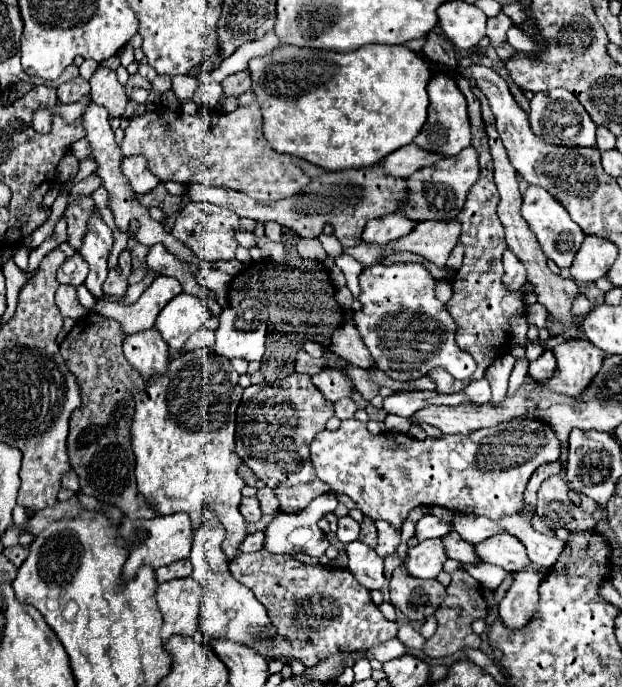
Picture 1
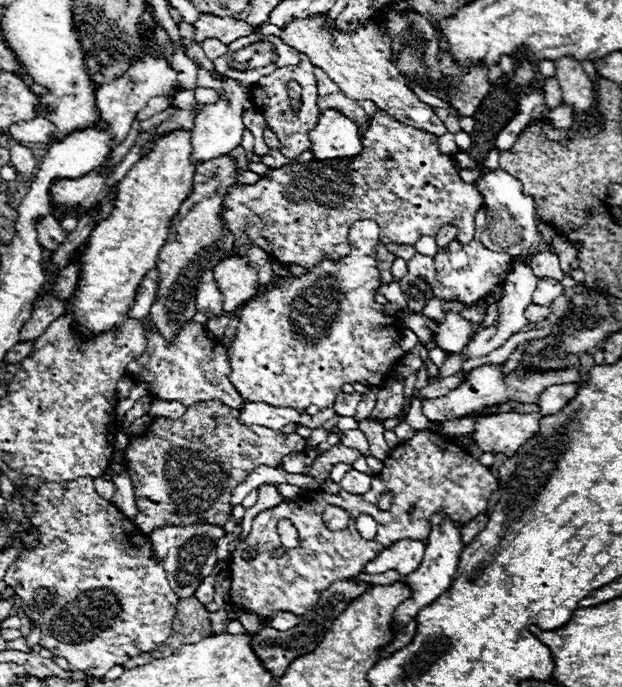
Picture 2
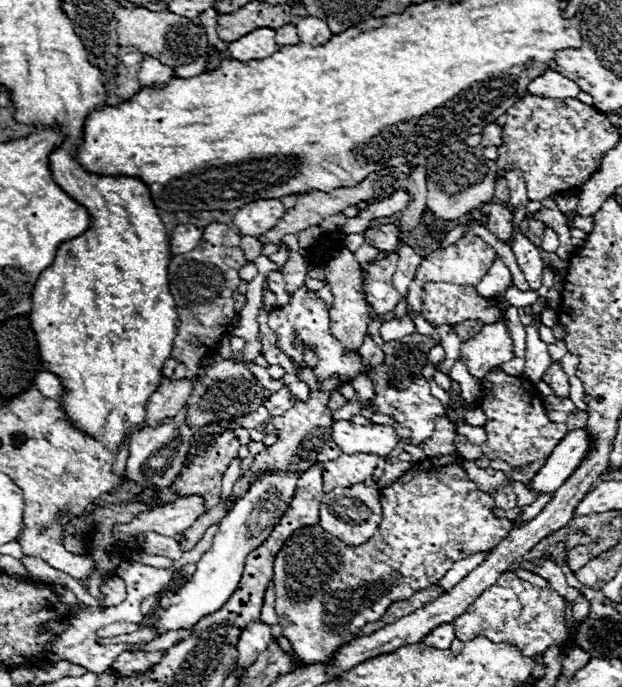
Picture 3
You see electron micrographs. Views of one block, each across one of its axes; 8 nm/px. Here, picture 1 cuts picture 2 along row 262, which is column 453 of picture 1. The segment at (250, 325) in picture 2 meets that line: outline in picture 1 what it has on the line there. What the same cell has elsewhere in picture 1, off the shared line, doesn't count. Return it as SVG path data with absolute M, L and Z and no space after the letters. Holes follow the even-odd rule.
M406 262L406 264L374 264L362 270L360 274L360 304L362 310L354 314L354 326L358 328L362 342L370 350L376 366L398 382L410 382L418 380L426 374L430 374L434 368L448 370L456 380L470 380L476 362L470 358L468 352L462 352L454 340L456 324L446 310L446 306L436 298L434 294L436 280L432 274L420 264L420 262Z

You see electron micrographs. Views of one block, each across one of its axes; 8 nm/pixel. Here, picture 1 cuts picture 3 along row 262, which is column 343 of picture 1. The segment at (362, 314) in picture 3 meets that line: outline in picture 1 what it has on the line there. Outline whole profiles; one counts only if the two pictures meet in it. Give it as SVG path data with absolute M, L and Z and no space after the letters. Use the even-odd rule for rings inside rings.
M350 322L342 324L340 328L336 328L332 332L330 350L334 354L338 354L340 358L344 358L350 366L358 366L358 368L372 368L374 366L374 360L370 358L370 352L362 344L362 338L360 338L356 326Z

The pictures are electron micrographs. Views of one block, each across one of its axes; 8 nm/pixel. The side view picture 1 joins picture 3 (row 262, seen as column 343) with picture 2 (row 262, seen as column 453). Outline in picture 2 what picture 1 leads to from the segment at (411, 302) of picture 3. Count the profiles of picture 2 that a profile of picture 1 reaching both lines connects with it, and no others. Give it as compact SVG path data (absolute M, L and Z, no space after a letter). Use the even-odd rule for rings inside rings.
M481 208L475 217L476 236L468 244L460 244L458 240L452 240L446 248L438 250L434 256L436 262L436 282L432 286L432 292L440 300L456 300L460 304L474 304L478 300L484 300L496 286L500 286L510 272L512 258L506 252L492 252L484 248L480 242L479 233L483 232L486 224L486 212Z

